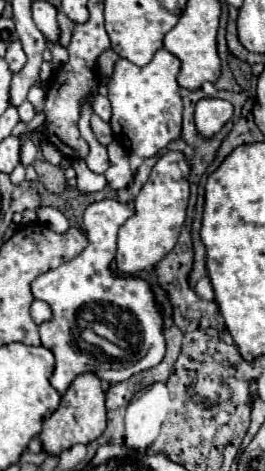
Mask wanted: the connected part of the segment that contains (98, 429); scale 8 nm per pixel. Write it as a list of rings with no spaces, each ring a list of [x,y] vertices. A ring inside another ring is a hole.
[[[84,373],[82,377],[74,379],[70,389],[62,395],[60,407],[44,421],[44,427],[40,433],[42,449],[48,455],[60,455],[62,451],[66,451],[78,443],[86,445],[86,443],[98,439],[104,433],[104,429],[106,429],[106,409],[104,409],[102,383],[98,377],[94,377],[94,373]]]

